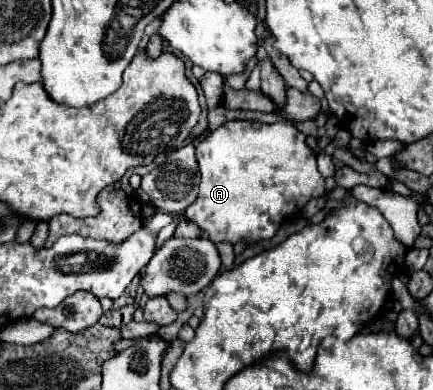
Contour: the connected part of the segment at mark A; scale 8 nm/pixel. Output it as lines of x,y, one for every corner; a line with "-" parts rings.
241,119
241,121
227,121
219,125
215,131
209,131
205,139
195,143
195,157
201,171
199,183
199,197
193,205
185,209
187,221
197,223
213,243
239,243
245,241
247,245
271,239
281,223
281,215
299,213
309,199
321,197
325,193
325,179
317,171
315,153
305,143
305,135
293,127
293,123
263,123
257,119

